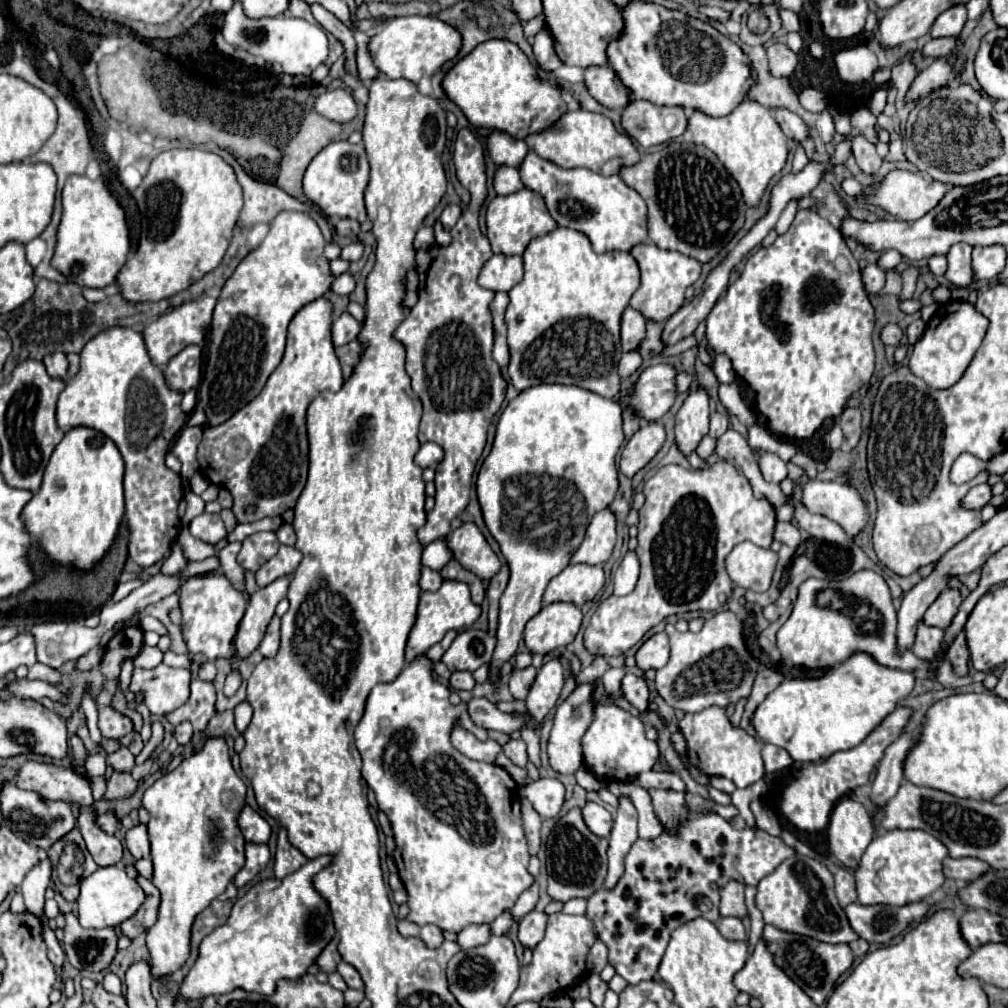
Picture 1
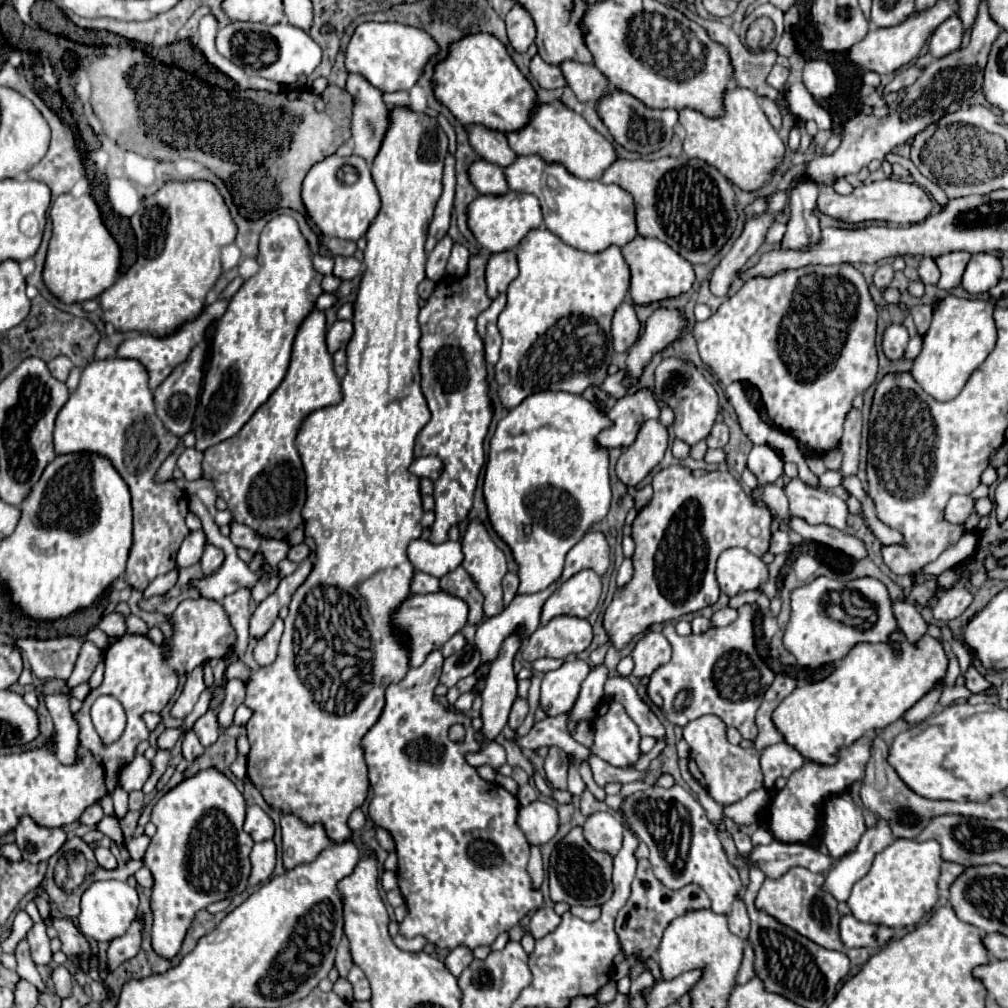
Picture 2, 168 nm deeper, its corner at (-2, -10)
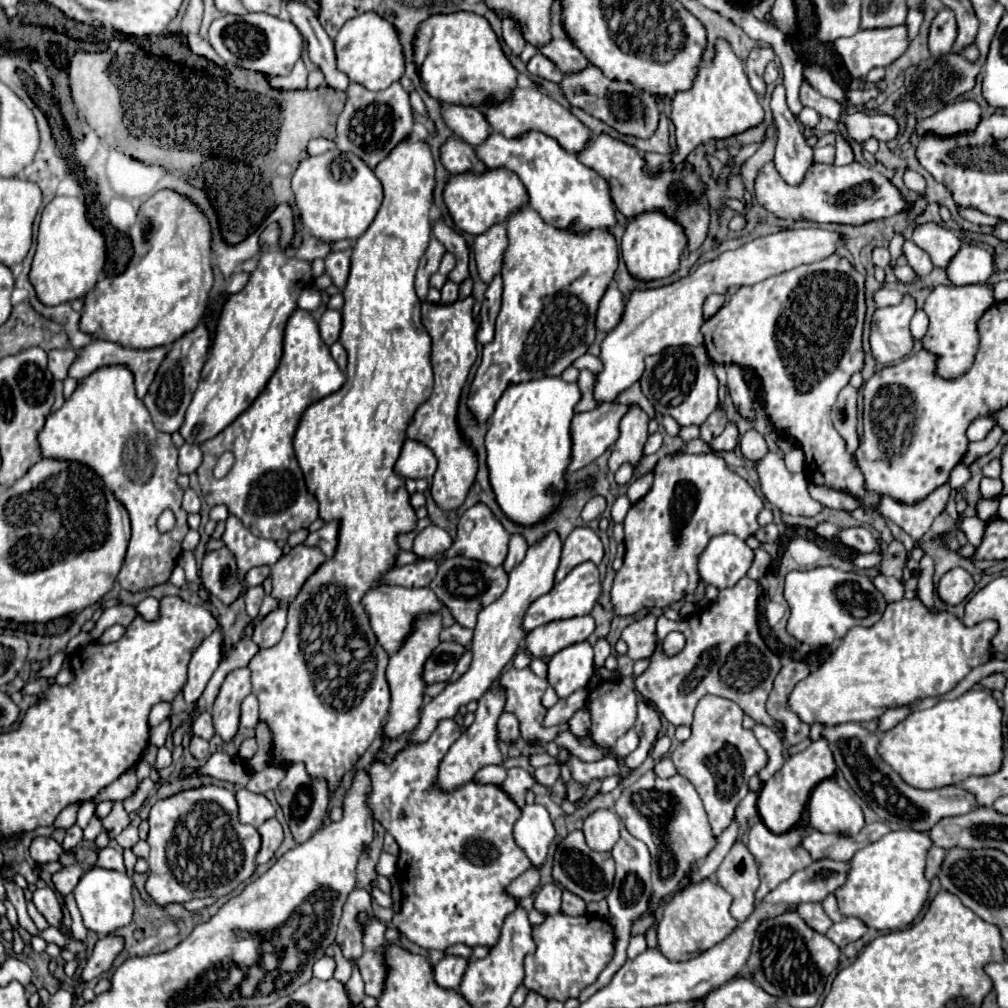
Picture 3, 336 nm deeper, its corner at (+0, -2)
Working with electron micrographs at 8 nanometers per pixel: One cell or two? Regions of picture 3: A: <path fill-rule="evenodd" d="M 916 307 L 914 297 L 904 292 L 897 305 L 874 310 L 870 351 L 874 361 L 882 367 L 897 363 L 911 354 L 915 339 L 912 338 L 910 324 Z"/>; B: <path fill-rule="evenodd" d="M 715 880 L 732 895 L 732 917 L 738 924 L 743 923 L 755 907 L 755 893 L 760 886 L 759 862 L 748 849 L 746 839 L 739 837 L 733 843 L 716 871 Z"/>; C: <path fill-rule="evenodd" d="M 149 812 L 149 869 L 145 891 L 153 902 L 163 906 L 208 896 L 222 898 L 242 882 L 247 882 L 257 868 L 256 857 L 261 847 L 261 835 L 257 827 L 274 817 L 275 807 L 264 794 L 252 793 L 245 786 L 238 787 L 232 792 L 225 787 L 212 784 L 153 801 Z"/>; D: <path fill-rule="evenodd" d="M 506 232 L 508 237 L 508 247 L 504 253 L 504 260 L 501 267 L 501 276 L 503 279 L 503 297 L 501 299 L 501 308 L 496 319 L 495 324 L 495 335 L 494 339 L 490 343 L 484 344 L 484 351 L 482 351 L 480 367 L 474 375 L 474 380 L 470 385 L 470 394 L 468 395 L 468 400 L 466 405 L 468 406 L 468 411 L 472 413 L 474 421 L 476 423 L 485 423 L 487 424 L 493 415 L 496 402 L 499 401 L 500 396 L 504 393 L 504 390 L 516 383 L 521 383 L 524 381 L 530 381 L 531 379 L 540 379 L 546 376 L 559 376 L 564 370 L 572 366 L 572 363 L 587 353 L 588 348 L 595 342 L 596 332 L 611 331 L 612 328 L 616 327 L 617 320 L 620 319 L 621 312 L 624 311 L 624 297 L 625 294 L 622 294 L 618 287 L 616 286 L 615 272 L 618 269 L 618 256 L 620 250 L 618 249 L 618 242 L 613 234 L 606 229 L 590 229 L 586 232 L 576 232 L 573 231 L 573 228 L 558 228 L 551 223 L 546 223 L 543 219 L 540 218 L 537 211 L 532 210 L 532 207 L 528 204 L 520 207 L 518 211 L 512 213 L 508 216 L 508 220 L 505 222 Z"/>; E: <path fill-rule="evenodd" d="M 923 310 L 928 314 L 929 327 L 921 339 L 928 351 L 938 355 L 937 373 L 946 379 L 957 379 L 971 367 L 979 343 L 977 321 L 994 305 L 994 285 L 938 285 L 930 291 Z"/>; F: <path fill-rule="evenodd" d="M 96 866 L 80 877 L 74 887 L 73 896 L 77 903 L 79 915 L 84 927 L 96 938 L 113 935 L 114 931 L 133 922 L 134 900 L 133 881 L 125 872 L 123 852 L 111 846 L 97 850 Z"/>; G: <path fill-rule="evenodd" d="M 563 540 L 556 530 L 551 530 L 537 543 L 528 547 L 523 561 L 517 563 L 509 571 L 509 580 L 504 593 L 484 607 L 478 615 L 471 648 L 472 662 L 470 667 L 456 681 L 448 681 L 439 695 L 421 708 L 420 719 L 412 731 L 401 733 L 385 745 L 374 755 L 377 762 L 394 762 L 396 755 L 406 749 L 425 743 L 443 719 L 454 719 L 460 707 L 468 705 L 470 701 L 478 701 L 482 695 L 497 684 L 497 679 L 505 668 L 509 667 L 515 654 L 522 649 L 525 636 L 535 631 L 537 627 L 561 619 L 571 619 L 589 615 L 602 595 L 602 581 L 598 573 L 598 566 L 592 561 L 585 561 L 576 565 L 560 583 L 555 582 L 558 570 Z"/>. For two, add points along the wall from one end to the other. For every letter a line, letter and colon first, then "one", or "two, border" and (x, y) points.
A: one
B: one
C: two, border (235, 792), (238, 819), (243, 823), (252, 824), (256, 828)
D: two, border (613, 278), (604, 288), (596, 305), (594, 324), (597, 329)
E: one
F: two, border (97, 867), (102, 866), (124, 872)
G: two, border (555, 582), (550, 590), (538, 597), (525, 610), (520, 624), (525, 635)

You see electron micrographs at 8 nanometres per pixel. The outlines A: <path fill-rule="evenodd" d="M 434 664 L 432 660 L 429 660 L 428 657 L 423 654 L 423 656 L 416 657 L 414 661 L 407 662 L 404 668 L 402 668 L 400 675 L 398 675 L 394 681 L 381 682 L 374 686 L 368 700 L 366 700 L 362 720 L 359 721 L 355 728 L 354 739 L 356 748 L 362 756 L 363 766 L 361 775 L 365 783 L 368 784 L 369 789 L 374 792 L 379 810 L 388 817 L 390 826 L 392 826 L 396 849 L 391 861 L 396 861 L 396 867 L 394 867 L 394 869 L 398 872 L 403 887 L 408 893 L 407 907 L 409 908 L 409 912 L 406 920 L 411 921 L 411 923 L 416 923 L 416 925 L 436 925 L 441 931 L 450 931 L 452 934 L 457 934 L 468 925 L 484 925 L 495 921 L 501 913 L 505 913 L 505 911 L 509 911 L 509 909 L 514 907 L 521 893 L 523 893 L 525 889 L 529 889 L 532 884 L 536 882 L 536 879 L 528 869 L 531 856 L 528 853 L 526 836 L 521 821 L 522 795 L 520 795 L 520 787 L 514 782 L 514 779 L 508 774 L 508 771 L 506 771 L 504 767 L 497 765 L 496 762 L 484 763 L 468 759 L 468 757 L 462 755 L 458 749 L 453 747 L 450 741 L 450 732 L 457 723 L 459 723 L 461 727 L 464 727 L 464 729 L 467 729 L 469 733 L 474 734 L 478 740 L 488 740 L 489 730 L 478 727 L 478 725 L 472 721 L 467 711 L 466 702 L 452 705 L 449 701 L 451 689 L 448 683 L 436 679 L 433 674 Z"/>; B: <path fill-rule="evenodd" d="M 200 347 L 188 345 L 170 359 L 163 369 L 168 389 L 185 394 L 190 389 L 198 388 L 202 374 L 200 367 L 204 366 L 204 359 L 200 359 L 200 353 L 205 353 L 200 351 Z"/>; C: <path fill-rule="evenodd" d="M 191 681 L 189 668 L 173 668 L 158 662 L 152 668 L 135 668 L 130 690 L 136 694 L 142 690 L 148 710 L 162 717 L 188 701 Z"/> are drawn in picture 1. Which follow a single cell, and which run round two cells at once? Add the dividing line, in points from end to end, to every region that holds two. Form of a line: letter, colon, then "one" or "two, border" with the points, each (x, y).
A: one
B: one
C: one

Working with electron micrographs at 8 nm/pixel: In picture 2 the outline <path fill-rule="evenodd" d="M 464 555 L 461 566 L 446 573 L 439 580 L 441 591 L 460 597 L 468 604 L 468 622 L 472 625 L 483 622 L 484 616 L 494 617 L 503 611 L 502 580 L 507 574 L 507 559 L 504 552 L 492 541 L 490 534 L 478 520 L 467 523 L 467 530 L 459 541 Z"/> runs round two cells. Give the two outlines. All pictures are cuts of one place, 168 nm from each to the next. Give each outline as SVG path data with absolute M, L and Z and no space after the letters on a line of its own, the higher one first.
M476 519L468 521L467 530L459 542L464 555L461 566L465 569L466 574L474 580L476 588L482 592L485 615L488 618L494 617L503 611L502 580L508 572L505 554L494 544L495 542L492 541L484 525Z
M462 566L443 575L439 580L439 586L441 591L446 591L446 593L451 593L466 601L469 608L467 623L474 625L483 622L482 619L485 616L484 597Z

